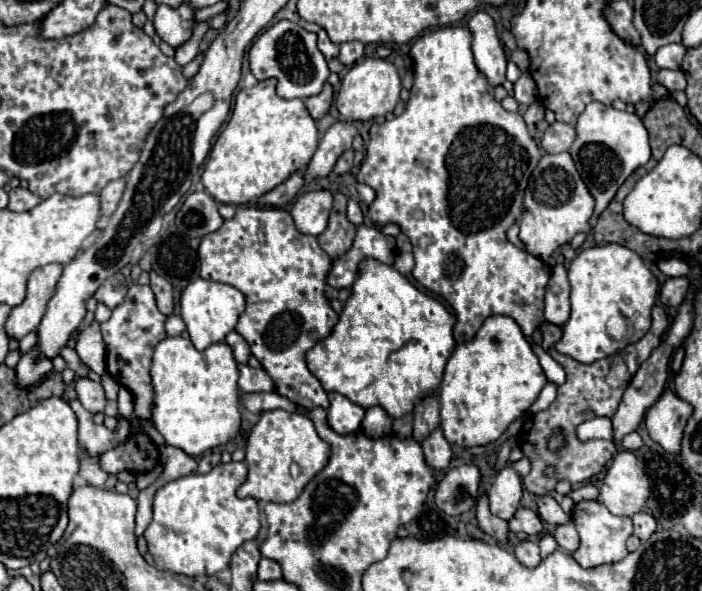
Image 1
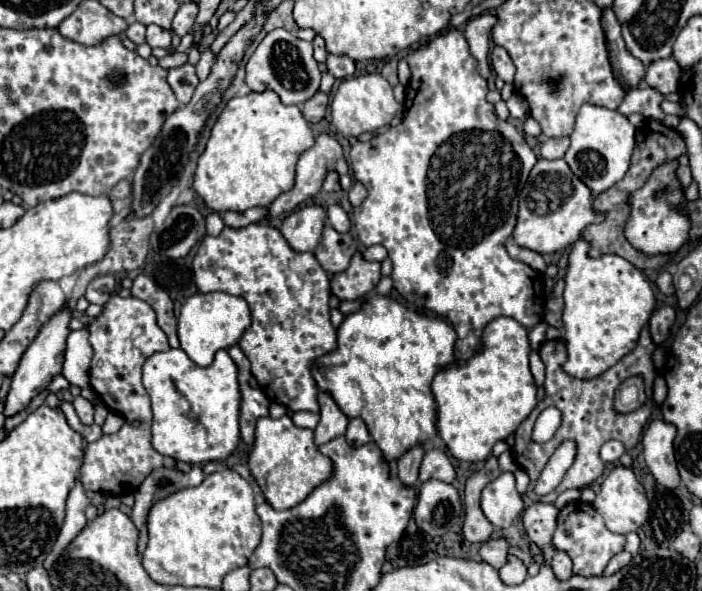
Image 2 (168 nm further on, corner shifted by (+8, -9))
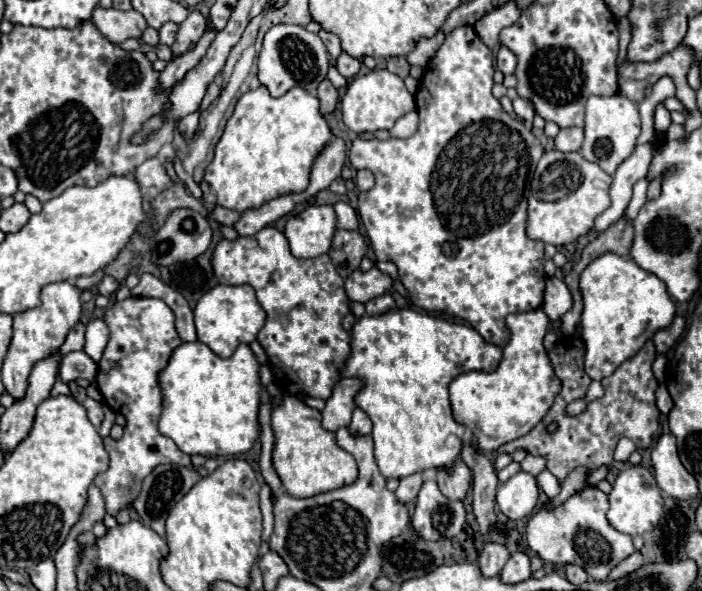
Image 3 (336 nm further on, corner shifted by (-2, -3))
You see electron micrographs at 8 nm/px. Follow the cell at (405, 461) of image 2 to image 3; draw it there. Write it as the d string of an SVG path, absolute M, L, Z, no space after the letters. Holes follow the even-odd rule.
M414 473L414 475L410 475L410 477L400 479L400 485L398 485L398 489L396 489L394 495L396 495L398 503L414 505L420 487L422 487L422 475L420 475L420 473Z

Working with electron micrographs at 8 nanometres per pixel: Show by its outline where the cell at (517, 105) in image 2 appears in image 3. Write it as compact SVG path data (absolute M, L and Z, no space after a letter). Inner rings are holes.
M518 97L518 99L512 101L512 105L514 105L514 113L516 113L522 121L532 121L532 117L534 117L534 107L532 107L530 101Z

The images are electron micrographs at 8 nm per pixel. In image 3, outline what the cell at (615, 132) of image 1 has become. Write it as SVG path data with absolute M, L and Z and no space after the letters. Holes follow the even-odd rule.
M622 95L612 97L590 97L586 103L586 125L584 125L584 143L582 143L582 155L598 163L606 173L614 173L616 167L628 159L634 151L636 139L640 135L640 113L638 105Z

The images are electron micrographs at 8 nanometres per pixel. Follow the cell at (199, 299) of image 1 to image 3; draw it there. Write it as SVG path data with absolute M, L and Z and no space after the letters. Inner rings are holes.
M216 285L194 309L198 341L208 345L216 355L230 357L240 343L252 343L266 321L266 311L256 301L250 285Z

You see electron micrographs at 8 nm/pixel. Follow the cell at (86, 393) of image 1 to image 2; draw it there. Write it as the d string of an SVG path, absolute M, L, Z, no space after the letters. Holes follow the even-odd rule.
M78 395L72 401L72 405L74 405L74 409L76 409L76 413L78 413L78 417L80 417L80 421L84 425L92 425L94 423L94 405L88 399L84 399L82 395Z

